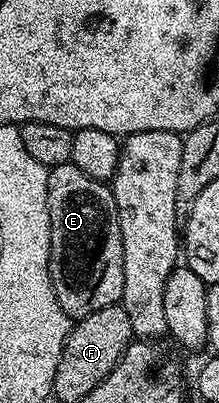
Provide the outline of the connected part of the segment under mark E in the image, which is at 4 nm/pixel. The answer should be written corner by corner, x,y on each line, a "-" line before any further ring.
71,163
48,170
50,259
48,270
54,295
69,319
79,319
117,304
124,282
122,231
111,188
90,179

